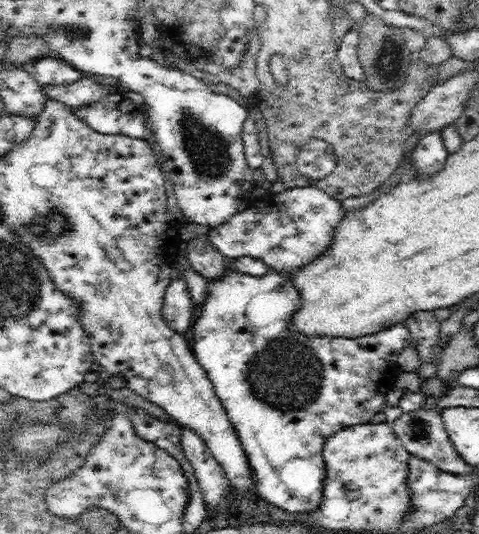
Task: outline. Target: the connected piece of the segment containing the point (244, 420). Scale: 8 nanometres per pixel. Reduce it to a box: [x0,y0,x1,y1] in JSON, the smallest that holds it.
[193,267,413,514]

